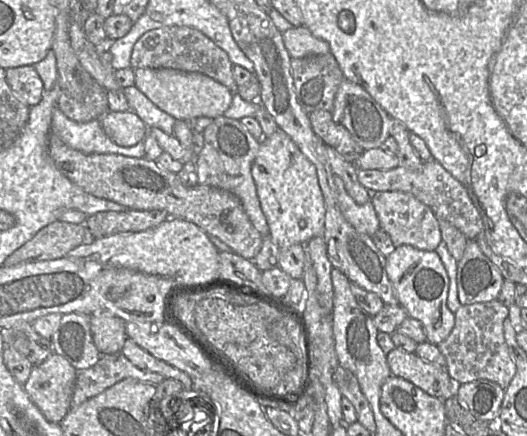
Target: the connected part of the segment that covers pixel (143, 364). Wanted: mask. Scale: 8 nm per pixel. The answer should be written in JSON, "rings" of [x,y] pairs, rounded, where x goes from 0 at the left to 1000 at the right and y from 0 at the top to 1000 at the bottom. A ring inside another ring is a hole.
{"rings":[[[245,775],[237,782],[228,810],[233,812],[254,839],[271,851],[302,856],[313,867],[336,872],[355,894],[368,897],[372,892],[372,883],[351,853],[307,826],[296,823]]]}

